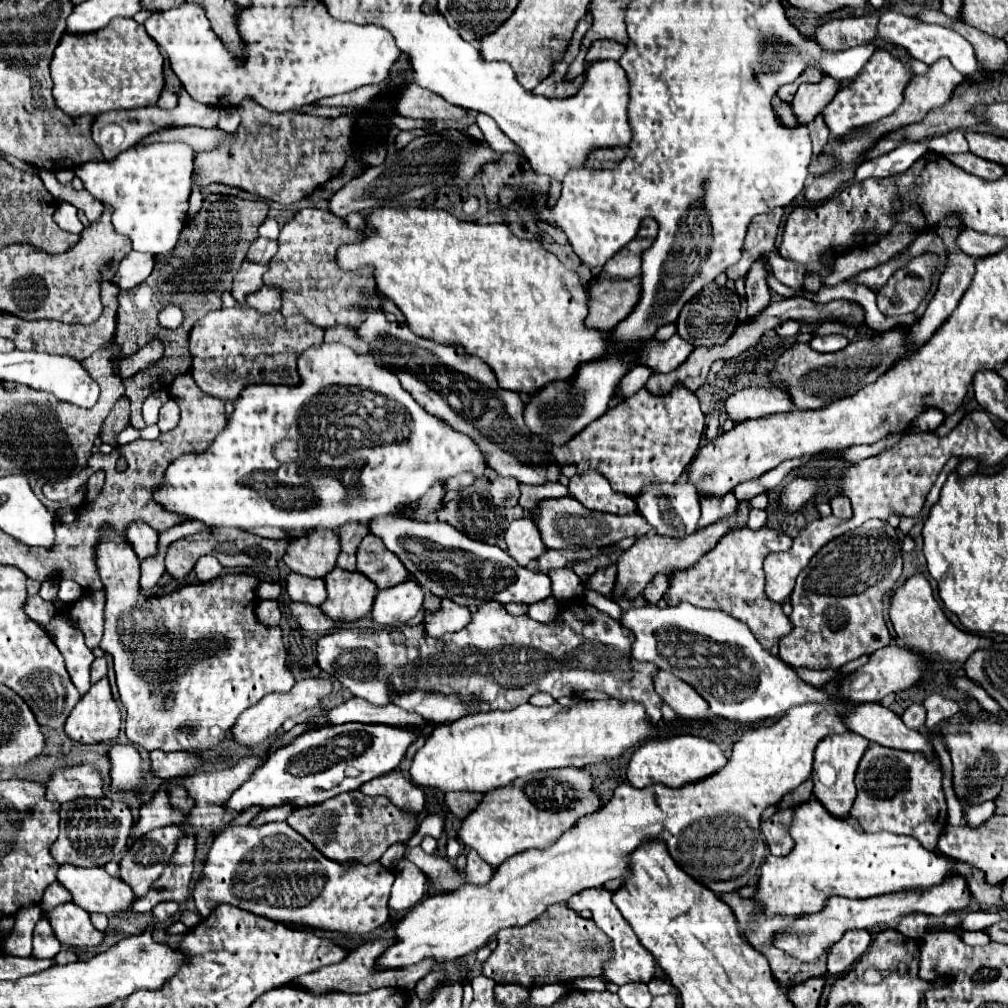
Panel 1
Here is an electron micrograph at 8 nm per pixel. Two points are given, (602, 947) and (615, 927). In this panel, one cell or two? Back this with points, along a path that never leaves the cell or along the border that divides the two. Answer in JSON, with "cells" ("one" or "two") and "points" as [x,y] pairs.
{"cells":"two","points":[[600,975],[604,972],[609,960],[614,958],[615,951],[612,938],[608,937],[608,934],[601,927],[598,927],[594,919],[592,919]]}

